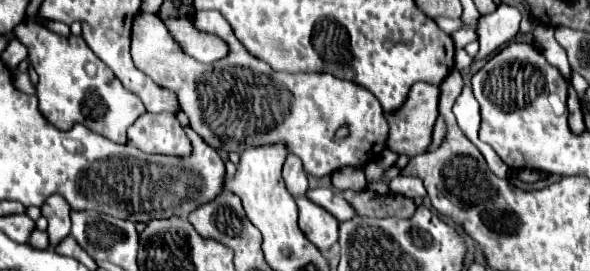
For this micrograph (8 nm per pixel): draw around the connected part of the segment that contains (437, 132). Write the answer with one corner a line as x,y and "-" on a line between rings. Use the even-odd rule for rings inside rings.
438,117
436,123
434,123
434,131
432,131
432,143
428,145
426,151
434,151
434,149
438,149
440,143
444,141
444,137
446,137
446,123
444,123
442,117

